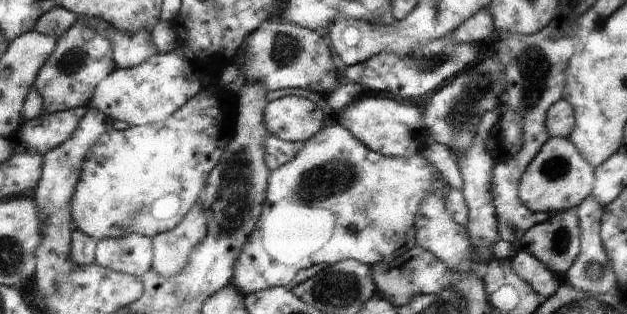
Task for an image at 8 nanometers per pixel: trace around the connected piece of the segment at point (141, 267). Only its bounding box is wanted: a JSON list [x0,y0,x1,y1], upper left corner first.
[97,234,154,276]

